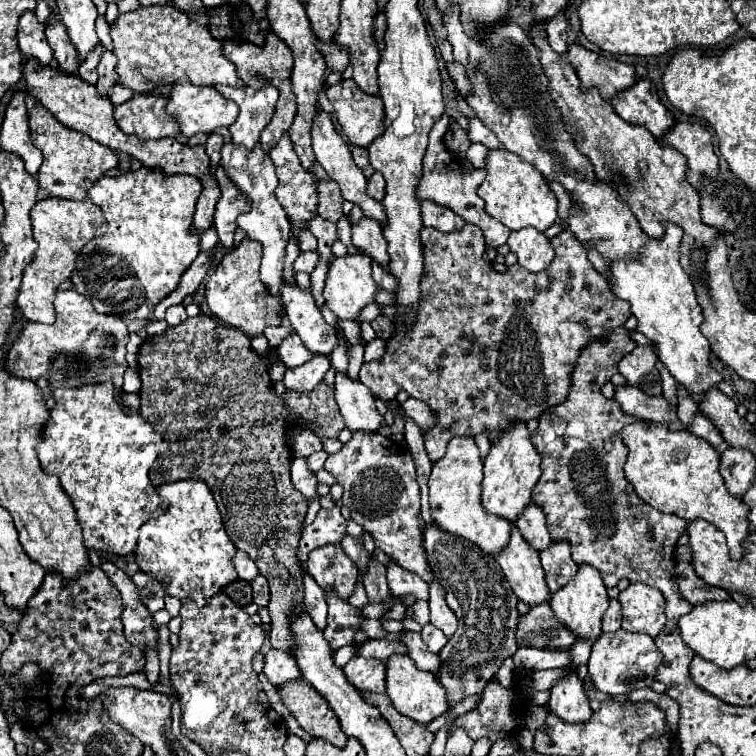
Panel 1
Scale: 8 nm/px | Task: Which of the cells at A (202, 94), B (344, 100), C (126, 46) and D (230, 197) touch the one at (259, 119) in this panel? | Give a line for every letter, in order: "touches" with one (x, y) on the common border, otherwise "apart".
A: touches (230, 100)
B: apart
C: touches (227, 84)
D: apart

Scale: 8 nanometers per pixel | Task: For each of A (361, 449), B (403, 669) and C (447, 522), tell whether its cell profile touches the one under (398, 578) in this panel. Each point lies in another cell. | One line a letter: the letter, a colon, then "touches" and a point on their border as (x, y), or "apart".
A: touches (410, 571)
B: apart
C: apart

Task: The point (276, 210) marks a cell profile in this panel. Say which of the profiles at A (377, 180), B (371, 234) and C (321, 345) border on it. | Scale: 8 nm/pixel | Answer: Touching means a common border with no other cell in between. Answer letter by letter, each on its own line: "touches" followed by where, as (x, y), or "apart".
A: apart
B: apart
C: touches (282, 299)

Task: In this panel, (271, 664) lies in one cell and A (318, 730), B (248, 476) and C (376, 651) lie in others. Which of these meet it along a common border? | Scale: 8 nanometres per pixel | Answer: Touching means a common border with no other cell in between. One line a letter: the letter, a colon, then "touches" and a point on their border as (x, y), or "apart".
A: touches (288, 680)
B: touches (281, 649)
C: apart

